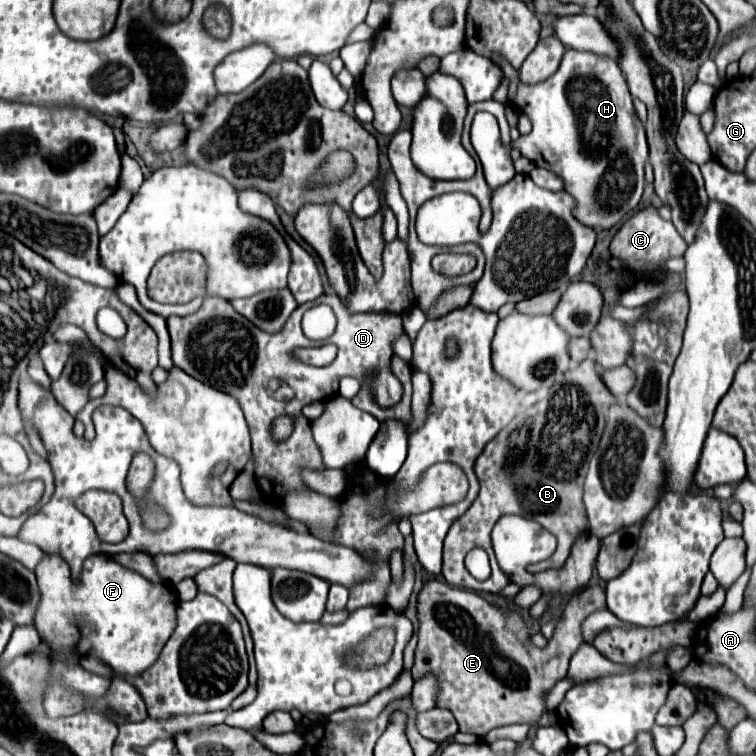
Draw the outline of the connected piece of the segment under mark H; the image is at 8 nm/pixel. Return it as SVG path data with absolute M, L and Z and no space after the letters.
M570 48L566 50L562 66L552 74L552 78L530 86L518 84L514 106L520 108L520 112L528 114L528 118L532 120L532 132L528 136L520 136L514 146L536 166L548 168L550 172L564 178L566 192L576 200L574 216L582 224L592 226L594 230L608 230L638 206L644 188L644 162L648 156L646 132L634 112L628 86L624 88L624 74L614 60L606 56L596 56L592 52L576 52Z

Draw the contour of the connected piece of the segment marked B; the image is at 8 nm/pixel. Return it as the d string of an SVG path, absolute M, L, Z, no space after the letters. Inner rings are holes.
M588 358L574 370L568 370L564 378L550 388L546 400L518 414L494 440L486 444L476 460L480 494L456 520L444 540L442 574L448 584L496 594L510 582L500 570L490 542L490 532L504 514L528 514L528 518L538 520L558 540L556 552L546 562L528 566L528 572L536 574L548 568L558 570L564 566L574 540L586 530L588 524L582 502L582 484L588 472L588 462L598 448L606 424L606 410L614 402L618 400L600 380L594 360ZM476 546L484 548L490 556L492 576L484 582L476 580L464 566L464 556Z

